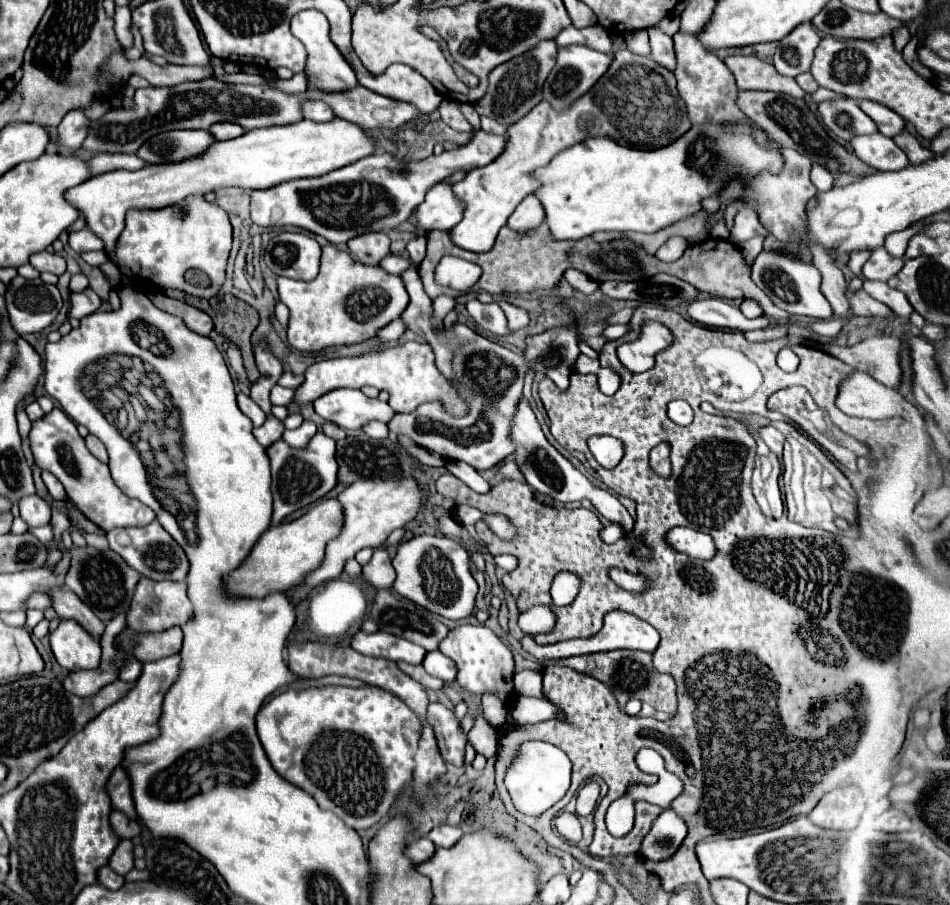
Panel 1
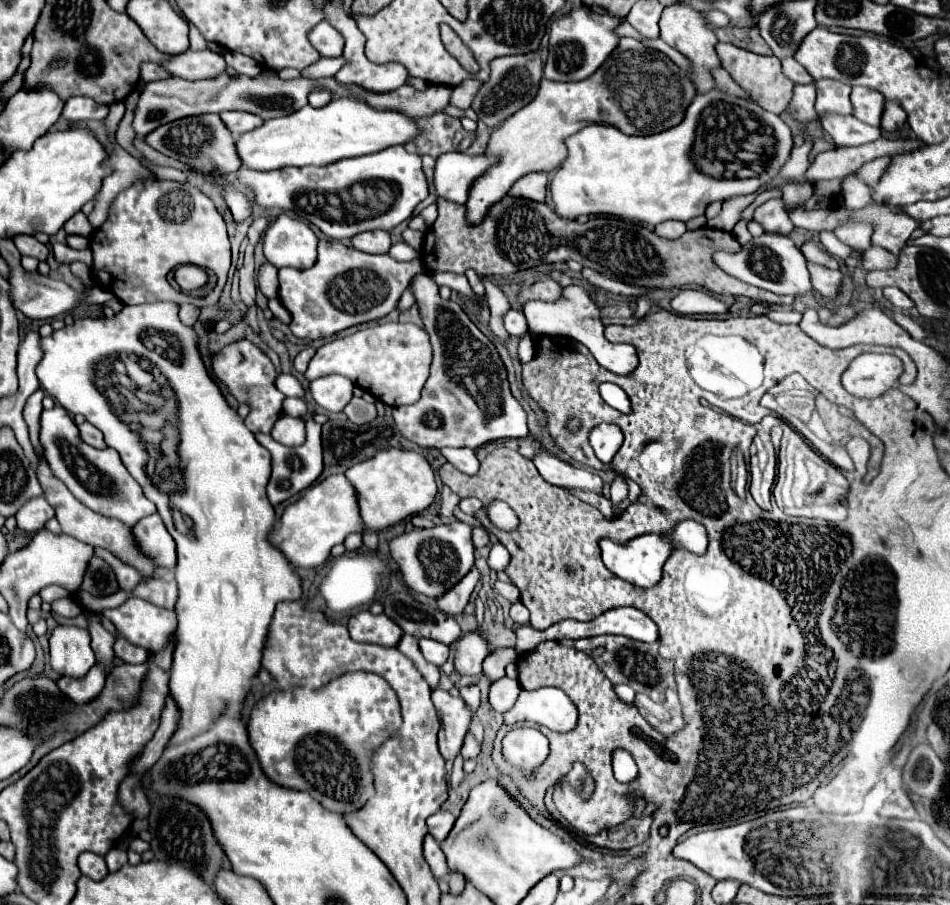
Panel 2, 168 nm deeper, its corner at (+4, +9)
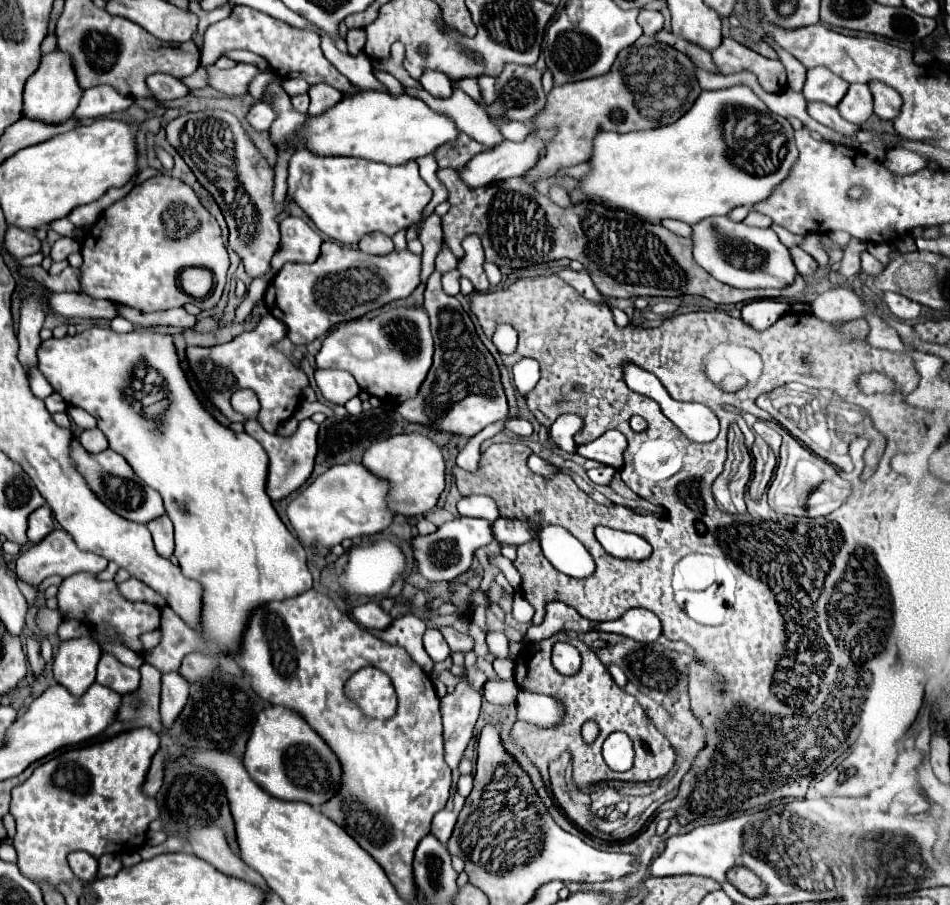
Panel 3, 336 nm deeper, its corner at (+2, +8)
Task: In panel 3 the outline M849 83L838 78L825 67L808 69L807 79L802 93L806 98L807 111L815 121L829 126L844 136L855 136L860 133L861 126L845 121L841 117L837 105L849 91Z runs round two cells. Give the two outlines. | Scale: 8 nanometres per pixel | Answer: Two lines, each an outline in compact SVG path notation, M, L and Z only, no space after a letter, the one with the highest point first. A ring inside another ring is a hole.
M825 67L808 69L802 93L806 102L822 102L836 107L849 91L849 83L838 78Z
M809 102L807 104L807 111L815 121L827 127L829 126L835 132L844 136L856 137L862 129L858 124L845 121L845 118L841 117L837 107L829 106L822 102Z

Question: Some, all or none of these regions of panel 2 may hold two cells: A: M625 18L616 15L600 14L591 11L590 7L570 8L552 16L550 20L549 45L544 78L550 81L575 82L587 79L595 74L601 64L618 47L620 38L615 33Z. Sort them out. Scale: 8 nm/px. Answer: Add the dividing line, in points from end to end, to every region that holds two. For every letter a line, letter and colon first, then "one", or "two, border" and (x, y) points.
A: one

